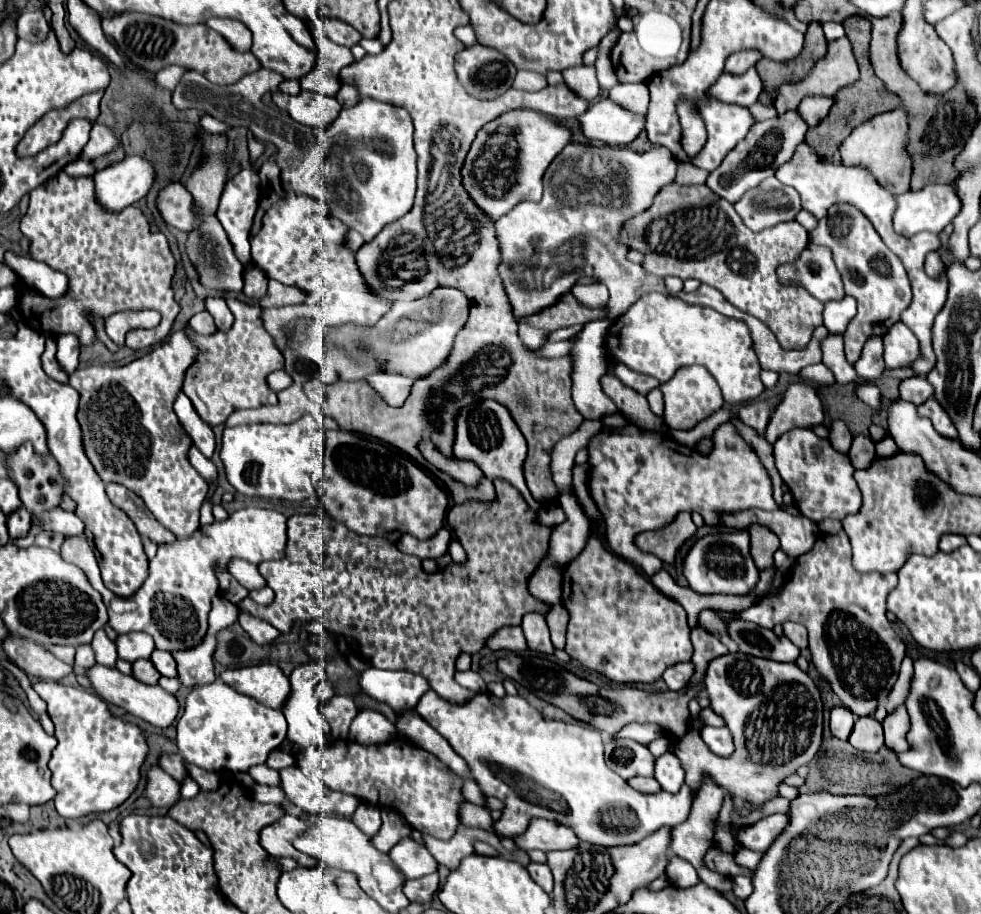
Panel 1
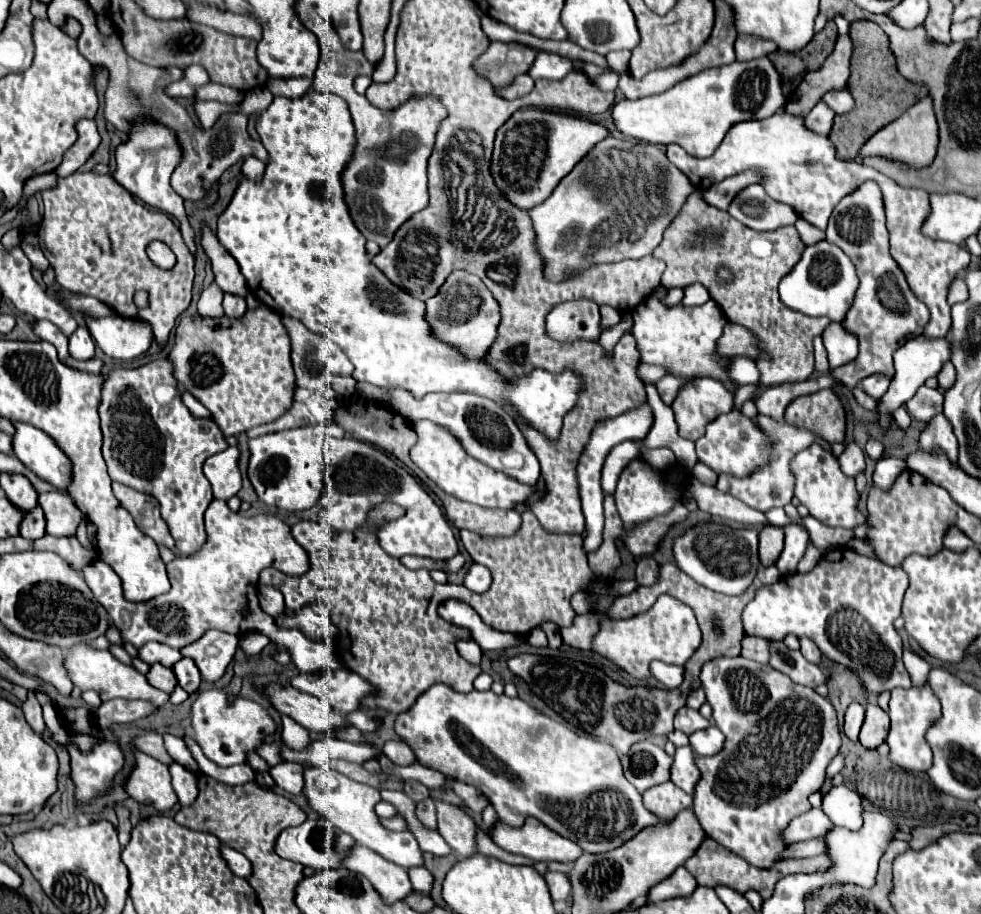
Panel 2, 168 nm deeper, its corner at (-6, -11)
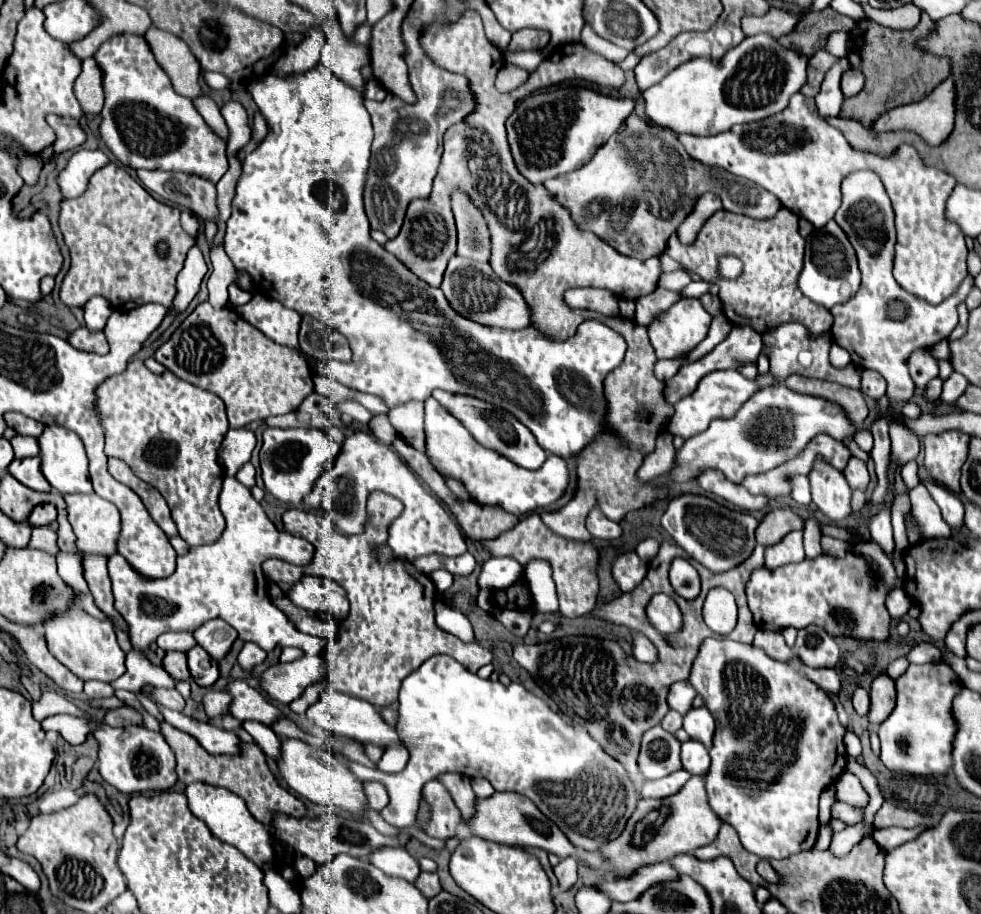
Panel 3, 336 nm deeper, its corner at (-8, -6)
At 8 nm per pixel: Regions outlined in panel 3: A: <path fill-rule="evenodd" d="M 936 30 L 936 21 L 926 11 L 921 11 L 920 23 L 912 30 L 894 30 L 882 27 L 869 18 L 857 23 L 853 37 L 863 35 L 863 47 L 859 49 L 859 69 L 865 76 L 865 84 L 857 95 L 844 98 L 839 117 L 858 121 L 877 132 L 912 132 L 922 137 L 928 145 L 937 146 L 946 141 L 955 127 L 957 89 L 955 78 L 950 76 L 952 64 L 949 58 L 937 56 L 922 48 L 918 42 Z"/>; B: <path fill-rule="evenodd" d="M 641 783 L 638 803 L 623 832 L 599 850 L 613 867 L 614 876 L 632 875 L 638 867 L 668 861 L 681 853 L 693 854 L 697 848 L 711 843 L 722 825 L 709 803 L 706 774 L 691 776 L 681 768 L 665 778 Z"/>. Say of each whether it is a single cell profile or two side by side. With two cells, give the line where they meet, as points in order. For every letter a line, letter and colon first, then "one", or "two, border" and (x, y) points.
A: two, border (949, 75), (929, 94), (919, 100), (898, 104), (885, 110), (872, 123), (872, 127)
B: two, border (691, 776), (680, 789), (672, 794), (660, 798), (639, 797)

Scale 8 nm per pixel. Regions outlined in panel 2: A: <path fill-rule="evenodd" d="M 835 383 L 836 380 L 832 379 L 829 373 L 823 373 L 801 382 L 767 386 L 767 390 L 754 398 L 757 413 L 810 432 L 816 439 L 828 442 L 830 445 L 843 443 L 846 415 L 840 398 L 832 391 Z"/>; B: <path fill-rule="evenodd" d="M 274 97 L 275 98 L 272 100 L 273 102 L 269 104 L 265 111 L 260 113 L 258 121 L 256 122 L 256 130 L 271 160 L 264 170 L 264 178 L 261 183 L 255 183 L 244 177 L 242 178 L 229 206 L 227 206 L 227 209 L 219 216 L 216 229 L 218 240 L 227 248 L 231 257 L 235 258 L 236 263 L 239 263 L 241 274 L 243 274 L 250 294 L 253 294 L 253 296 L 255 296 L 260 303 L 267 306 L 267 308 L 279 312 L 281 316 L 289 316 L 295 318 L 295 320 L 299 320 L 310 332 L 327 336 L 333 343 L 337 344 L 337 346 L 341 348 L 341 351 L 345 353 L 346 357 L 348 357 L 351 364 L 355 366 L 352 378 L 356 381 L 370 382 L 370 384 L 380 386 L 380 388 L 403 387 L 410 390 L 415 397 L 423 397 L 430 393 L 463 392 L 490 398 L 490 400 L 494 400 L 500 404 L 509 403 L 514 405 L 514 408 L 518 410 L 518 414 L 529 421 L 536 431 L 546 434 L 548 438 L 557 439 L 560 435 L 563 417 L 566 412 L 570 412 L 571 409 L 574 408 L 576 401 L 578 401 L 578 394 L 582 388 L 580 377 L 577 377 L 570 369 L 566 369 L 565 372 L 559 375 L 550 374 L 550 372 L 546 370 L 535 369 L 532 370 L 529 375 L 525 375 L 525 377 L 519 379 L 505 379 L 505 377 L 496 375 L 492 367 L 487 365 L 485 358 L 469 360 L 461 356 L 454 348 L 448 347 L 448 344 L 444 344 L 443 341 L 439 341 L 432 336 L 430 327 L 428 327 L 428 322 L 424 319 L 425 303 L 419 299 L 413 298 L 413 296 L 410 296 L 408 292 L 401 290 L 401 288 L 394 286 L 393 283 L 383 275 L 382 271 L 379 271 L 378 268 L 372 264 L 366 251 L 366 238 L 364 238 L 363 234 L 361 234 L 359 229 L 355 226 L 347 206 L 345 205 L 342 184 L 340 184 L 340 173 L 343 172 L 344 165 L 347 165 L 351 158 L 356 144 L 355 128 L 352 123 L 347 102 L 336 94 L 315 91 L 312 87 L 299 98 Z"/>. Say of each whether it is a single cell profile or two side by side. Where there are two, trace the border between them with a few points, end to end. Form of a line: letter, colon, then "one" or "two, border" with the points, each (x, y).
A: two, border (831, 389), (822, 388), (812, 393), (799, 395), (785, 408), (782, 420)
B: one

